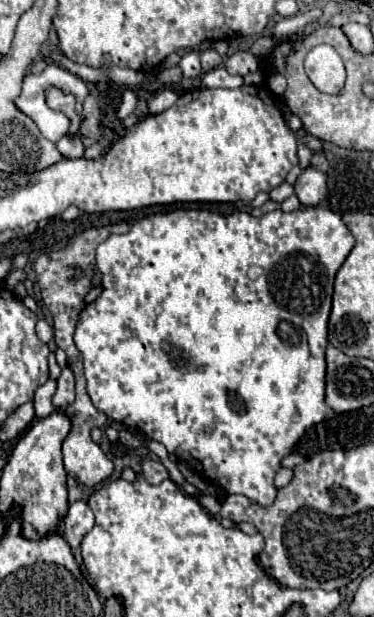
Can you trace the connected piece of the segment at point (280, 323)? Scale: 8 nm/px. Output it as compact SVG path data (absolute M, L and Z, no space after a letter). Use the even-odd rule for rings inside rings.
M300 207L292 213L278 209L262 217L254 217L250 213L220 215L206 209L176 209L145 217L135 222L124 235L110 235L98 245L96 251L96 269L102 275L102 293L96 297L96 301L88 303L80 311L80 321L74 333L76 347L84 357L84 373L92 403L110 419L138 427L150 439L164 443L170 453L176 453L178 459L186 461L196 473L218 483L226 493L244 495L258 505L272 505L276 497L274 475L276 469L282 467L280 461L296 449L298 441L310 427L336 415L324 401L324 351L328 345L328 317L332 307L334 277L352 247L354 237L340 215L322 207ZM252 267L256 269L254 277L250 277Z

